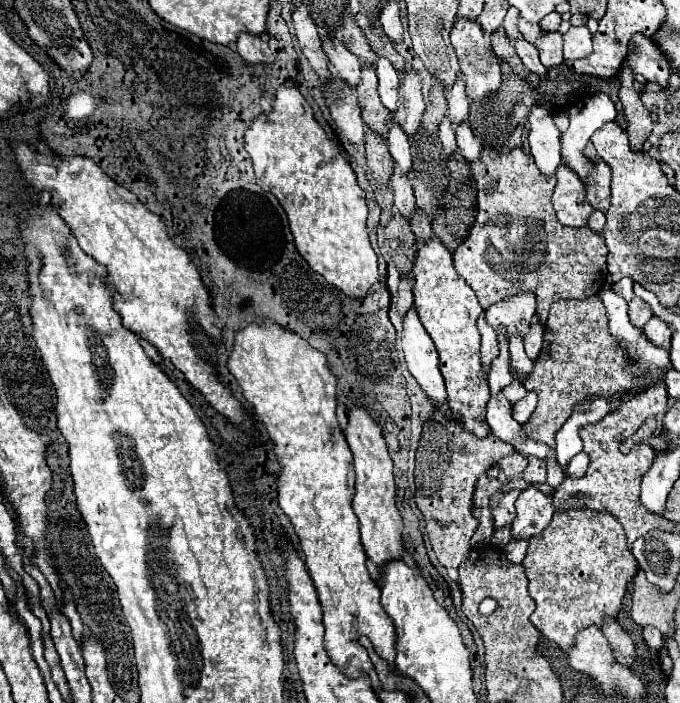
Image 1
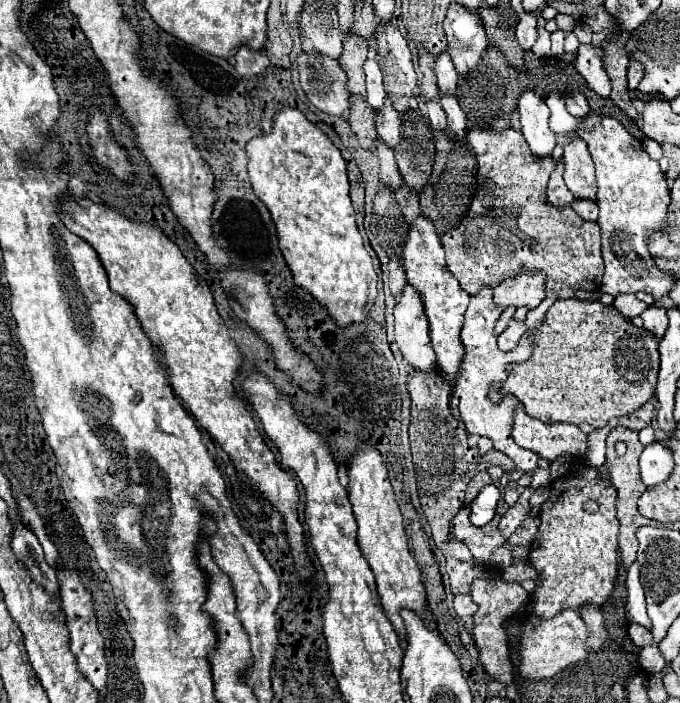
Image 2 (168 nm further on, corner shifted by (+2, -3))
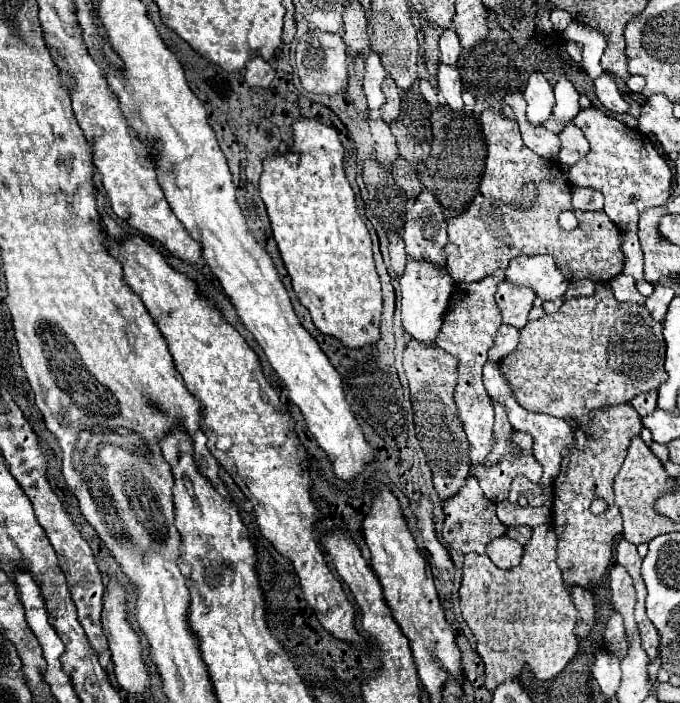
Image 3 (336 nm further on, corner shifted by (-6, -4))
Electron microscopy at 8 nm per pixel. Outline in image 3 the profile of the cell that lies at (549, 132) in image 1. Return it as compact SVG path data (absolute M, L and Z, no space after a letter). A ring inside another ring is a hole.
M532 74L528 78L524 98L528 102L528 122L532 126L544 126L544 122L550 120L554 110L554 94L548 80L542 74Z

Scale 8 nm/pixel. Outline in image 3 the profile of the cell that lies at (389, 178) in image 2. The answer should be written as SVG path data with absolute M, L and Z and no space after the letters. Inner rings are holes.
M370 120L370 130L372 130L372 136L376 140L376 160L384 166L384 168L390 168L396 160L398 160L398 148L396 148L396 140L390 132L390 126L382 120Z

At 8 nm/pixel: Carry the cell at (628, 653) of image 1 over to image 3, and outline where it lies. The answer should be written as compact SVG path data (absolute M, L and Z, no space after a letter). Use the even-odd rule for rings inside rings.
M574 586L570 590L570 596L572 596L574 606L578 608L578 622L580 624L576 628L576 634L578 634L578 638L588 638L588 634L592 632L592 626L596 622L596 618L594 618L594 598L592 598L592 592Z

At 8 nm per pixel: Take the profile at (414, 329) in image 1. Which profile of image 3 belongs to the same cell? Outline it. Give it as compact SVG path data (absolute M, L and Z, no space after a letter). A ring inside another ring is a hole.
M408 260L404 274L400 276L400 288L402 288L402 326L404 330L416 338L422 344L434 344L442 322L444 314L450 304L450 294L452 294L452 278L446 274L446 270L434 268L432 264L418 264L414 260Z

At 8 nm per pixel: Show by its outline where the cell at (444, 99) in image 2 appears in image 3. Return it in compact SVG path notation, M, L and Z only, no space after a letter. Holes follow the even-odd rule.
M440 64L438 68L438 94L446 100L448 108L454 114L460 114L464 108L462 102L462 80L456 68L450 68L446 64Z

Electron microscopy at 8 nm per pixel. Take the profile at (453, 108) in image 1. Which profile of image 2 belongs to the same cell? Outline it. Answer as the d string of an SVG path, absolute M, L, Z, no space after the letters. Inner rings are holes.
M444 51L442 55L436 57L436 61L434 61L434 73L438 77L438 87L442 91L454 91L456 89L458 75L456 75L456 69L454 69L454 63L452 63L448 51Z

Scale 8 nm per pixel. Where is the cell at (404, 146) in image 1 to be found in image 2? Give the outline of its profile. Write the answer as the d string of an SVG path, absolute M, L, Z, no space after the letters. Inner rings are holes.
M388 99L376 113L376 133L390 147L396 147L396 143L400 141L400 117Z

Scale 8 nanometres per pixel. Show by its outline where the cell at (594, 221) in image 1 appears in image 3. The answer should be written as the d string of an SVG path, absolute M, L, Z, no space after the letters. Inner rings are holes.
M572 188L572 206L576 210L594 210L600 212L604 208L604 196L600 192L594 192L590 188Z

